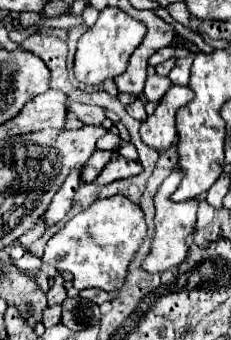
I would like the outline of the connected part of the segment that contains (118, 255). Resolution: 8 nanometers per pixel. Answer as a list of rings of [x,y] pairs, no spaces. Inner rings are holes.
[[[110,196],[92,202],[86,210],[68,220],[66,226],[48,240],[42,260],[62,272],[70,272],[76,290],[100,288],[116,292],[124,286],[128,266],[138,254],[146,234],[148,226],[142,208],[126,196]]]

